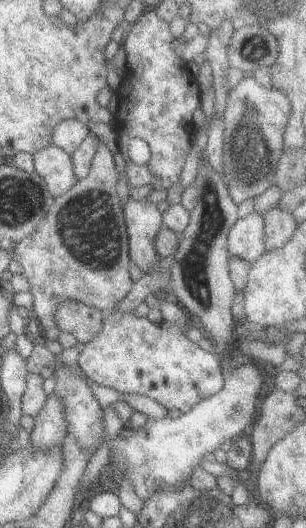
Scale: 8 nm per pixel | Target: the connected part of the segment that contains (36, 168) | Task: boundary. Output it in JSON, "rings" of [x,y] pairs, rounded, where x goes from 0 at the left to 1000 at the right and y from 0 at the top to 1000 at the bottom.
{"rings":[[[173,275],[111,288],[108,326],[137,337],[170,375],[206,367],[248,345],[229,294]]]}

